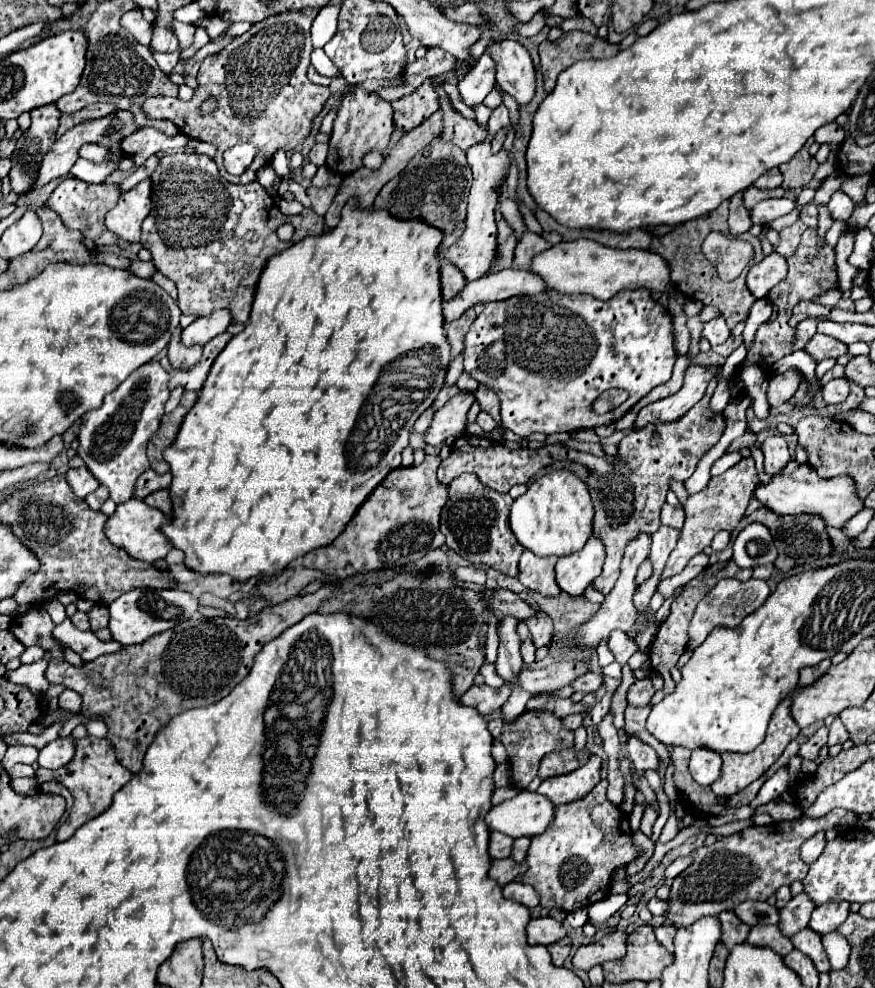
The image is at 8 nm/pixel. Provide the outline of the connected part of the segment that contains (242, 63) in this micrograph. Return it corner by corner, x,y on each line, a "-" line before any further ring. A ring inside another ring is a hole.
302,8
296,12
276,14
234,38
222,52
208,56
198,72
200,88
194,98
184,102
180,98
154,96
142,102
142,112
150,120
170,120
176,128
196,140
216,146
214,162
220,174
234,184
250,184
256,180
260,168
272,162
278,150
296,150
310,134
312,120
320,114
324,102
330,96
330,88
316,86
308,80
306,68
310,66
312,42
310,26
320,8
-
214,98
218,106
210,114
200,114
202,100
-
240,142
252,142
258,146
258,154
252,166
242,176
232,176
222,166
222,154

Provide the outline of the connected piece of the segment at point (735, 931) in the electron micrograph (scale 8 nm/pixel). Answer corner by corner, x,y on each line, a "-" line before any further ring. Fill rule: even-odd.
732,912
718,914
718,920
720,920
720,926
722,926
722,942
724,942
724,946
728,950
732,946
736,946
736,944
746,942
750,926
746,926
744,922
740,922

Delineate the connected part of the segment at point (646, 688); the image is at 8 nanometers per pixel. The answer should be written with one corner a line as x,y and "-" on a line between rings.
636,680
628,690
628,704
646,706
646,704
650,704
650,698
654,692
656,692
656,688
652,686
650,680

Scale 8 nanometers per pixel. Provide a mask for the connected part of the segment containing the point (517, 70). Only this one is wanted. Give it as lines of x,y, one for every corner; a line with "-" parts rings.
502,40
488,48
496,60
496,82
518,104
528,104
536,94
536,72
528,50
514,42

